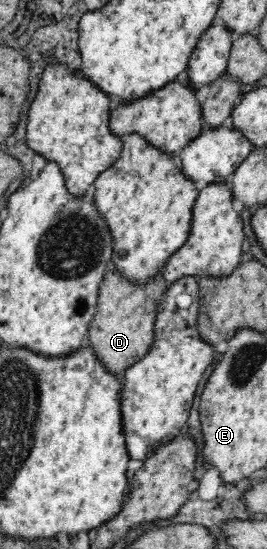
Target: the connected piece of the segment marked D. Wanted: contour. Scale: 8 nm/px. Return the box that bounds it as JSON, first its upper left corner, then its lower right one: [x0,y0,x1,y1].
[86,268,168,377]

